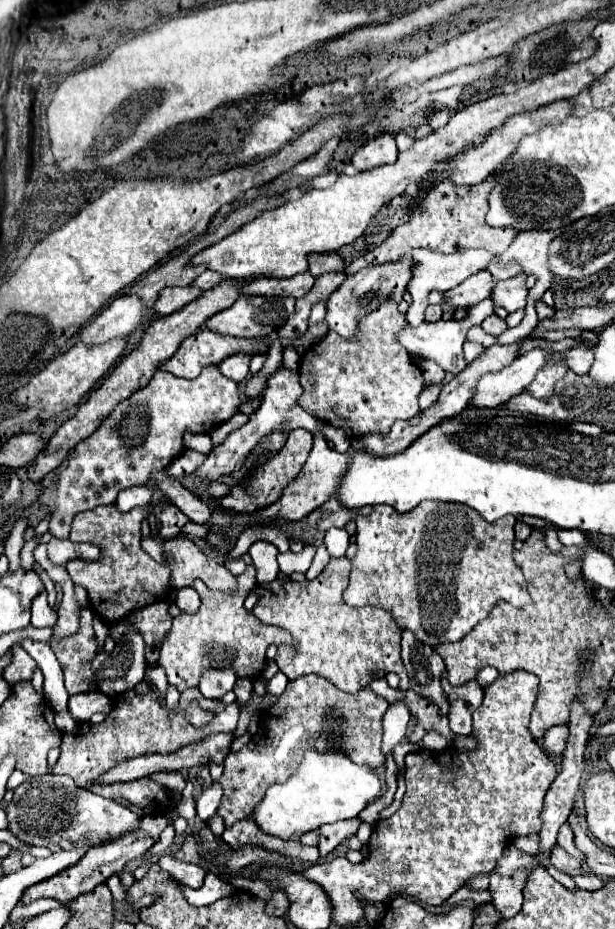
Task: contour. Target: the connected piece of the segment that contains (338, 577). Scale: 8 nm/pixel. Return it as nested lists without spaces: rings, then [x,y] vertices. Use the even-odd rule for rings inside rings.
[[[341,557],[341,559],[331,559],[329,565],[323,569],[323,573],[313,581],[303,581],[303,583],[285,581],[281,585],[281,581],[275,579],[273,583],[261,583],[261,585],[253,587],[253,591],[259,595],[259,603],[255,605],[253,615],[267,625],[277,625],[277,627],[287,629],[293,635],[293,639],[297,641],[295,645],[279,645],[275,663],[289,679],[297,679],[301,675],[315,673],[319,677],[333,681],[335,687],[351,694],[369,685],[372,680],[383,678],[387,673],[393,672],[400,677],[400,689],[407,691],[409,677],[403,667],[401,655],[399,655],[401,629],[395,625],[391,613],[387,613],[385,609],[371,607],[371,605],[351,607],[343,601],[343,589],[349,583],[349,571],[351,571],[351,561],[347,557]]]

